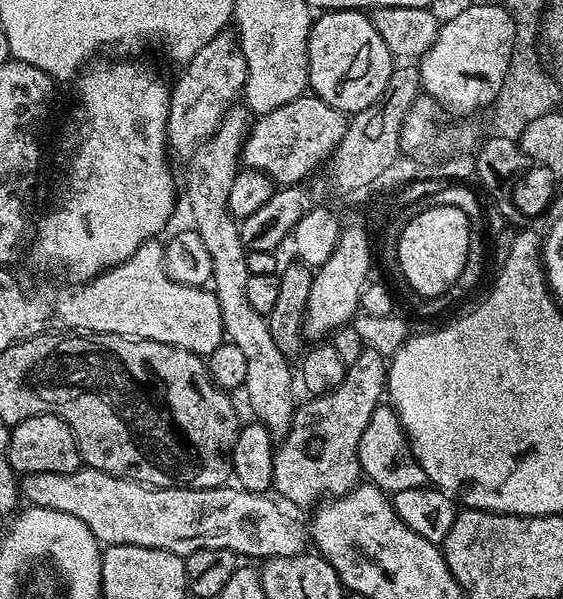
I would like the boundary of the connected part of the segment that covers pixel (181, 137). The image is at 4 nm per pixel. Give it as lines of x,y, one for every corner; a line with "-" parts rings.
223,32
212,36
192,60
181,67
182,75
170,86
170,107
166,140
171,151
189,159
190,155
214,133
223,115
235,105
234,98
243,93
246,85
246,61
244,52
233,33

